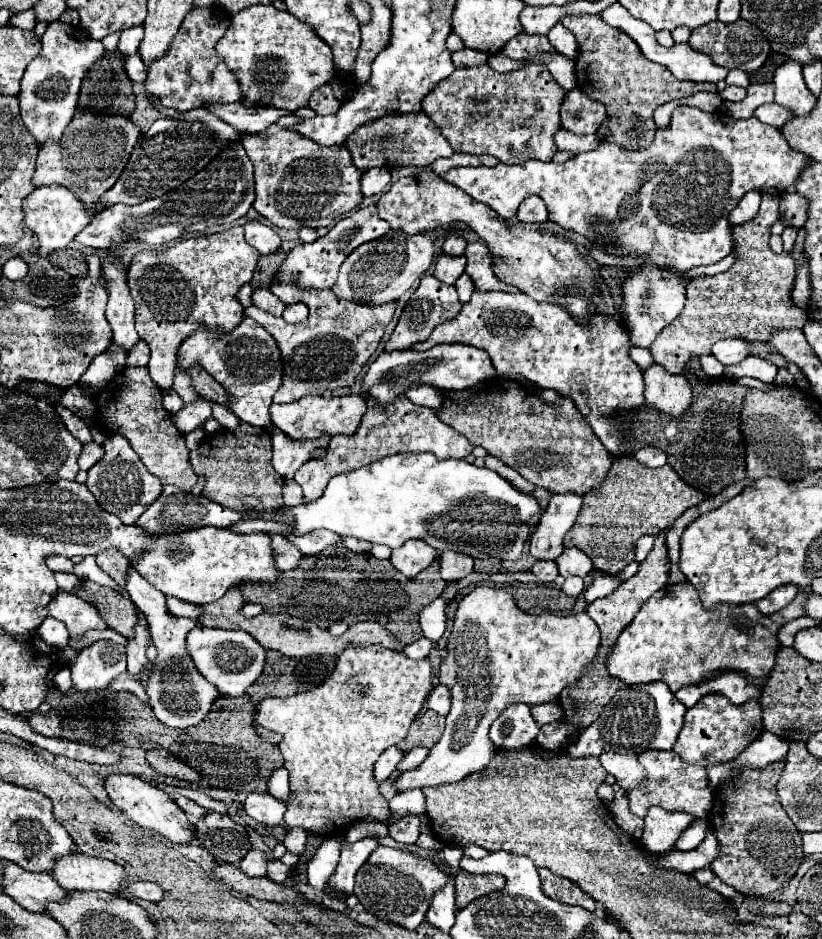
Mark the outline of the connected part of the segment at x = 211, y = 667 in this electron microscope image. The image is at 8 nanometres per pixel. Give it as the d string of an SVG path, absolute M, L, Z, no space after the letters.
M196 627L188 635L190 655L194 655L198 671L218 687L220 695L238 697L242 695L262 673L266 649L252 639L246 631L226 631L226 629L204 629Z

